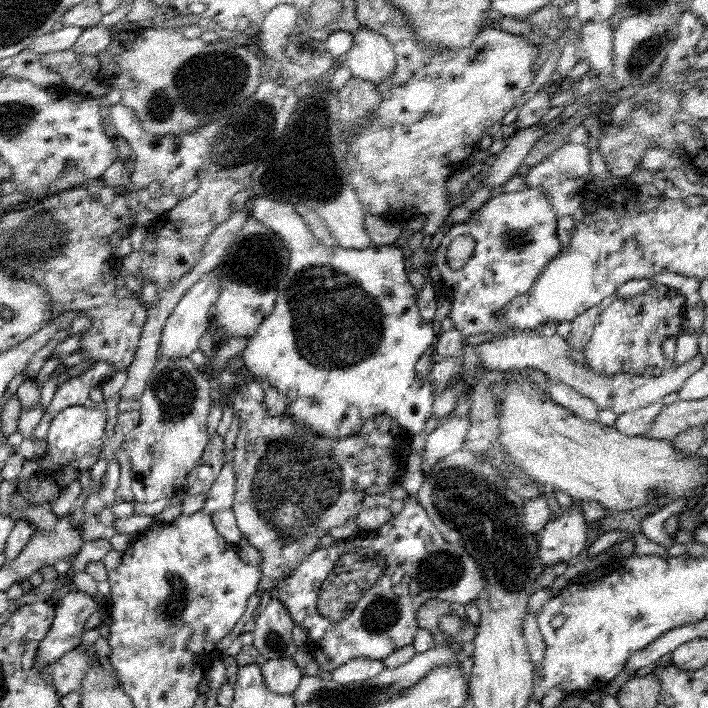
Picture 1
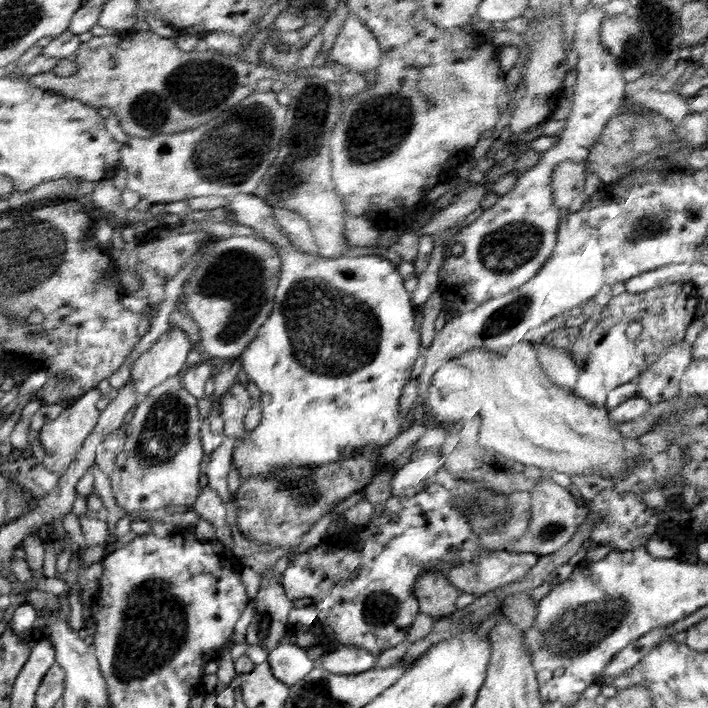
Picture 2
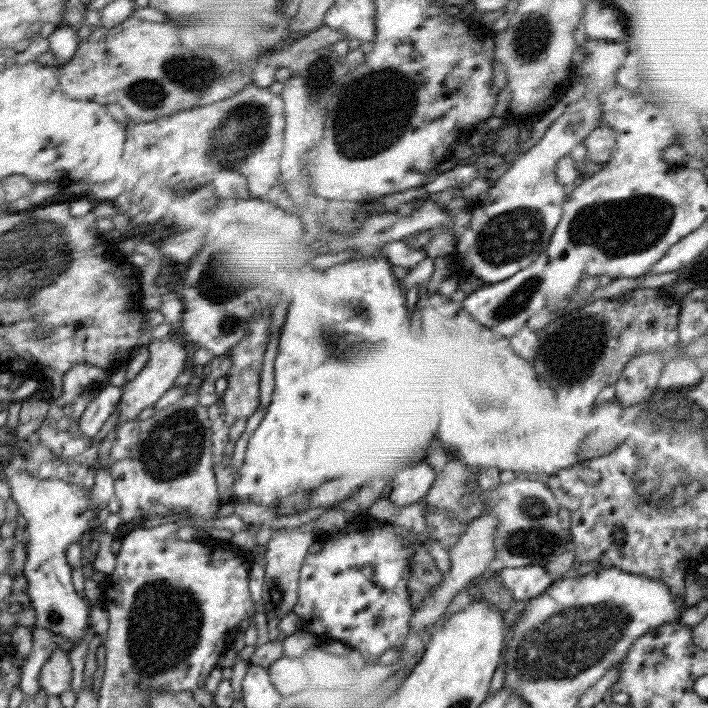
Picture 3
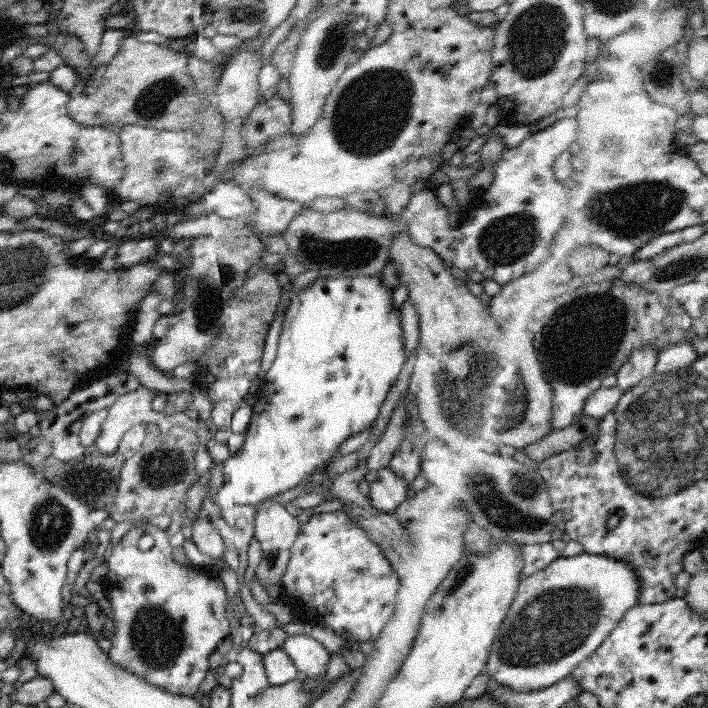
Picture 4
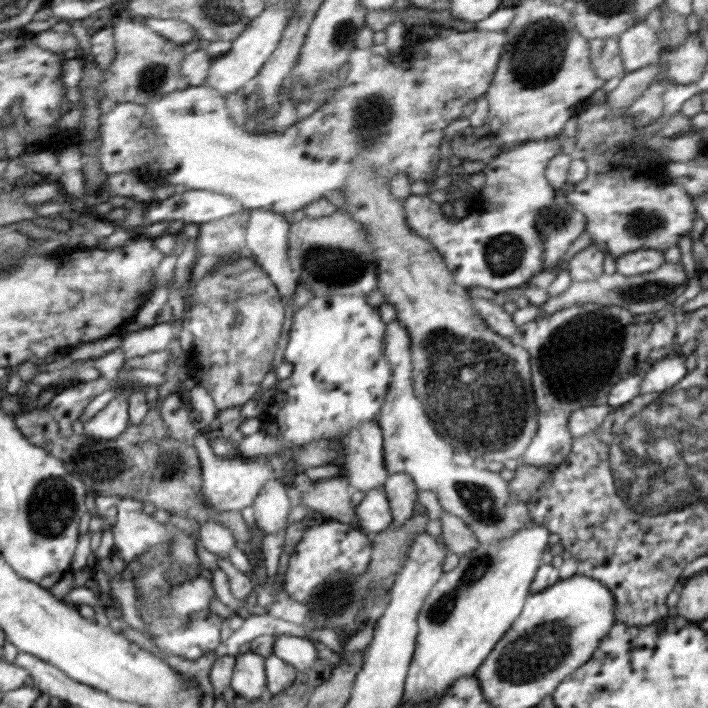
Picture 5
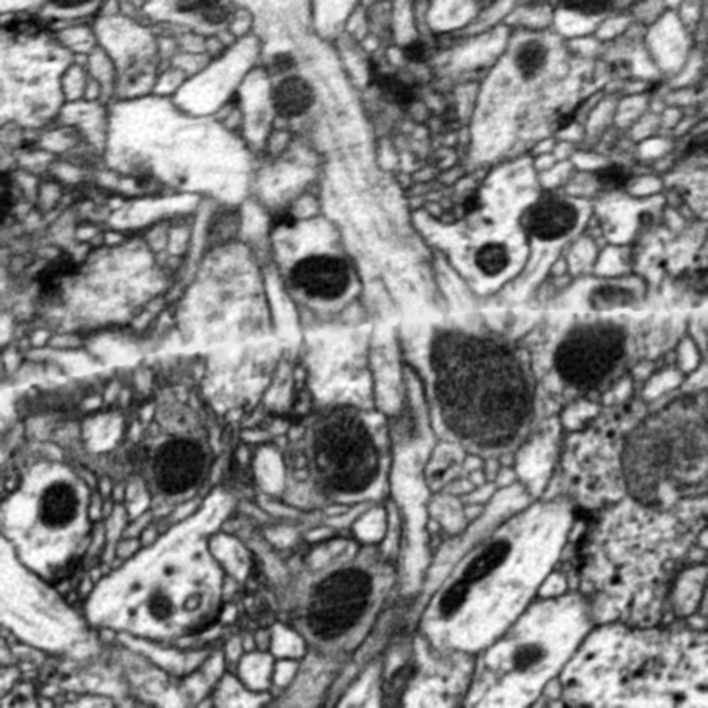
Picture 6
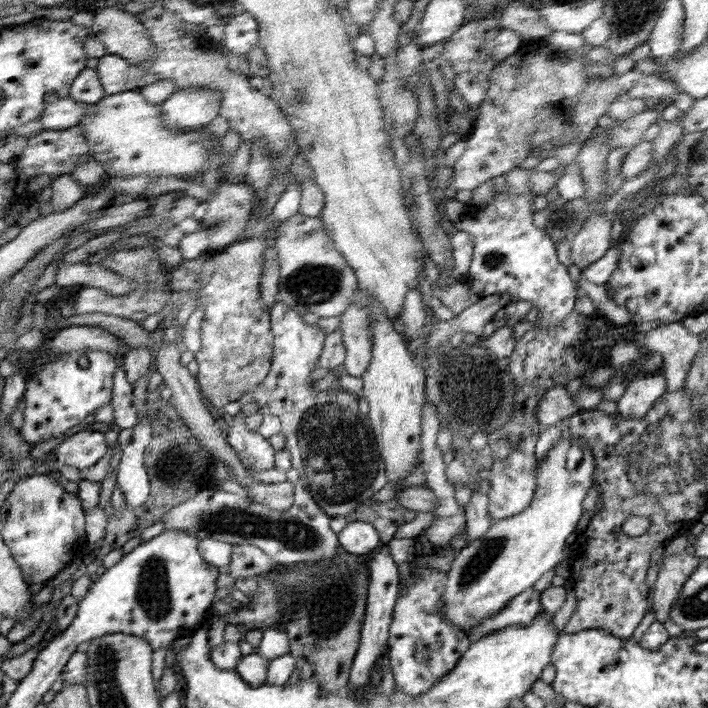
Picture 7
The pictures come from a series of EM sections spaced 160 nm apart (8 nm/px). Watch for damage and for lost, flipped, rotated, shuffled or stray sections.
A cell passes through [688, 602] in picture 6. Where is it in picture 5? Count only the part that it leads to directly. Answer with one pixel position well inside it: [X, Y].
[699, 594]

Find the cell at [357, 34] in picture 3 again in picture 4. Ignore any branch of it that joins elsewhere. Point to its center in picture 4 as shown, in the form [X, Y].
[372, 0]

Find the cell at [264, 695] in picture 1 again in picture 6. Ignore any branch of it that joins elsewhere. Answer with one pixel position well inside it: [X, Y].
[255, 670]

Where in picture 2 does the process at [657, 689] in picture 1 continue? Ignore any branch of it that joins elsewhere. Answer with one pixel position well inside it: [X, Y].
[628, 707]

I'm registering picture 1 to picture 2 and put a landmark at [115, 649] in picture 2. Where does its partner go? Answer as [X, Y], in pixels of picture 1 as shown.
[122, 641]

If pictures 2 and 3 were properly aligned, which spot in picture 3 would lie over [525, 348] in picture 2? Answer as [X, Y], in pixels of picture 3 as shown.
[512, 353]

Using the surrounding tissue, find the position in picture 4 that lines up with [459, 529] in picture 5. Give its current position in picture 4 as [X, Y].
[460, 511]

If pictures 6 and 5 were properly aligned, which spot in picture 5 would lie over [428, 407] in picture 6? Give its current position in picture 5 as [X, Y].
[421, 408]

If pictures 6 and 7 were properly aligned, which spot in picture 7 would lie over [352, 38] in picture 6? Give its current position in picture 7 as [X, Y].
[359, 37]

